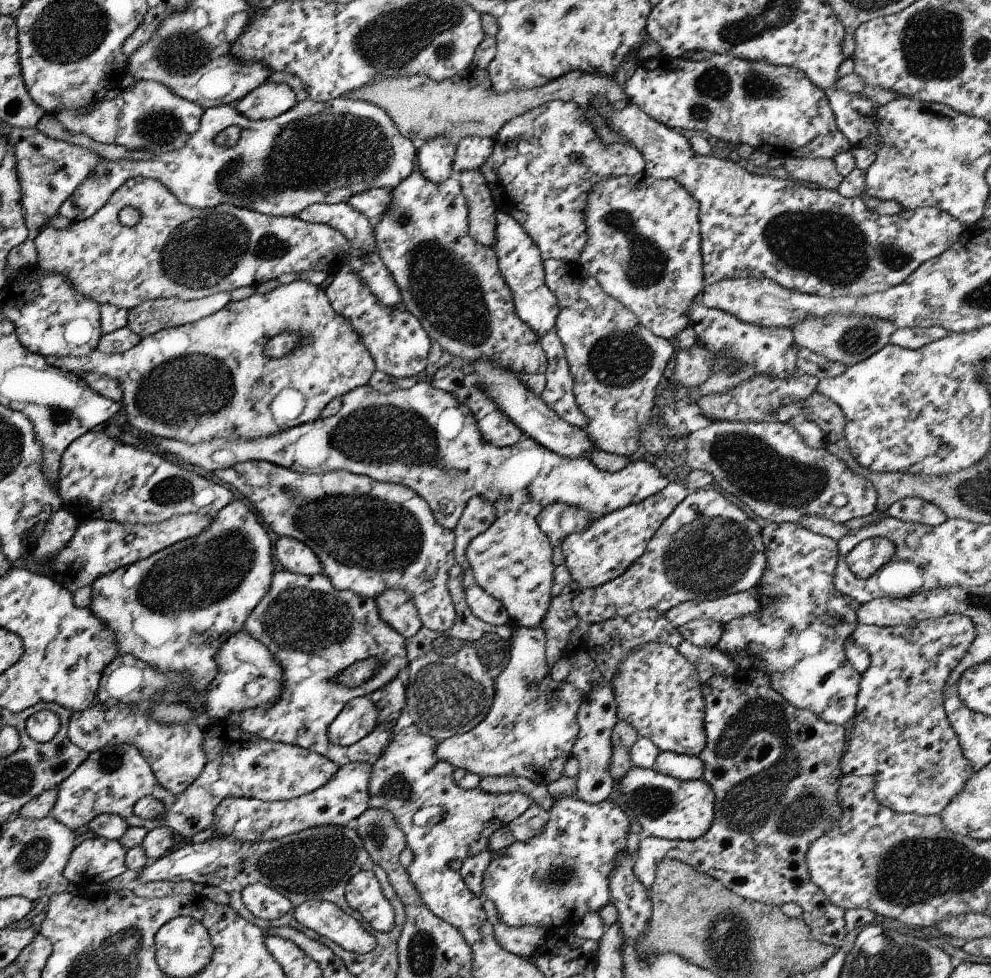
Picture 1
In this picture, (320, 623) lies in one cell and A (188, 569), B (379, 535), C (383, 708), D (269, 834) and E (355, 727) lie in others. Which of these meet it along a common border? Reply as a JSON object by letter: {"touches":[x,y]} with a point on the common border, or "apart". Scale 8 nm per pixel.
{"A":{"touches":[259,601]},"B":{"touches":[344,590]},"C":{"touches":[381,685]},"D":{"touches":[360,761]},"E":{"touches":[334,717]}}

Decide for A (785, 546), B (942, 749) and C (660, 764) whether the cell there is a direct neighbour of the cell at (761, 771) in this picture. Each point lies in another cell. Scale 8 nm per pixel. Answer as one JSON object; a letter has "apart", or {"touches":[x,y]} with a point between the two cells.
{"A":{"touches":[792,705]},"B":{"touches":[837,764]},"C":{"touches":[702,766]}}

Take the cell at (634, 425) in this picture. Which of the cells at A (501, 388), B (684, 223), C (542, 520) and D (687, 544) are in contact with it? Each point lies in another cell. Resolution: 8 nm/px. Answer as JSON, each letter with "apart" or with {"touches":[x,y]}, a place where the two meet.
{"A":{"touches":[588,437]},"B":{"touches":[620,304]},"C":"apart","D":"apart"}

